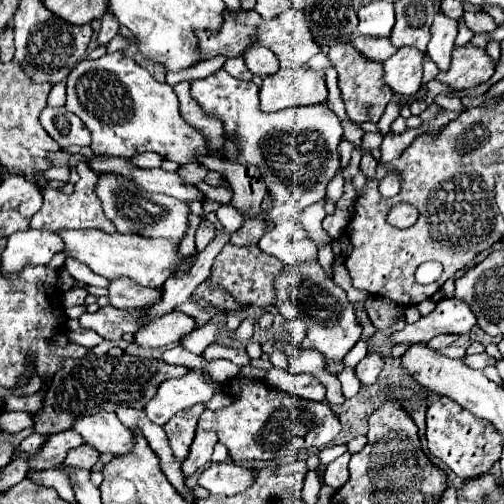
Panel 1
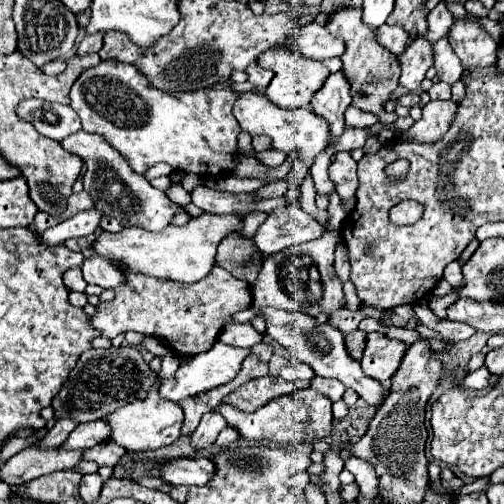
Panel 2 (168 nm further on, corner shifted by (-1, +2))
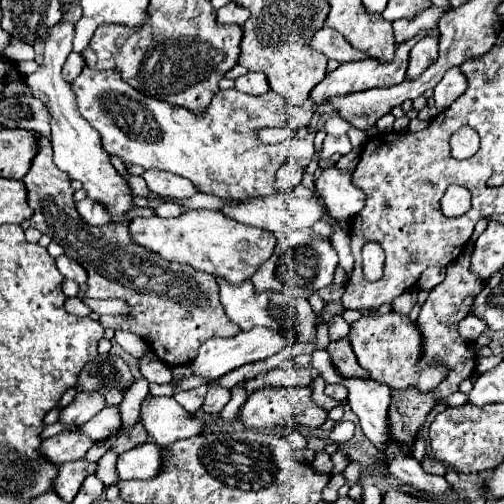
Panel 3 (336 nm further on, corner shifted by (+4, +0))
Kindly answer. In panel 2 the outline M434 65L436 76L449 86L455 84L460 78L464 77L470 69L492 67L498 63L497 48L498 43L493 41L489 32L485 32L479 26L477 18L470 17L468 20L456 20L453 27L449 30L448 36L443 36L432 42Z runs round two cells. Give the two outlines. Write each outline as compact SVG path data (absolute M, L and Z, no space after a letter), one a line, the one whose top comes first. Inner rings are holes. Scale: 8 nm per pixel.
M477 18L454 21L448 39L450 48L460 57L465 73L470 69L492 67L498 63L498 43L479 26Z
M443 36L432 42L434 65L436 76L449 86L455 84L460 78L464 77L465 72L460 61L460 57L450 48L448 36Z

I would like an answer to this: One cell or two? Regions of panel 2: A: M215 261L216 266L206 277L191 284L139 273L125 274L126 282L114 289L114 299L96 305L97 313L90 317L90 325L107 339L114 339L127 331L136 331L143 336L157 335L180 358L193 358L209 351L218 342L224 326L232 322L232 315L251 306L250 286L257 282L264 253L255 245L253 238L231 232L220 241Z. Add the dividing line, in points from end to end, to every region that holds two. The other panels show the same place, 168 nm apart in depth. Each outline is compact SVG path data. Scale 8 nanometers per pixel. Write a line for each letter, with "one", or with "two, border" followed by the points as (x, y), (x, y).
A: two, border (216, 266), (222, 266), (237, 278), (244, 280), (249, 286)

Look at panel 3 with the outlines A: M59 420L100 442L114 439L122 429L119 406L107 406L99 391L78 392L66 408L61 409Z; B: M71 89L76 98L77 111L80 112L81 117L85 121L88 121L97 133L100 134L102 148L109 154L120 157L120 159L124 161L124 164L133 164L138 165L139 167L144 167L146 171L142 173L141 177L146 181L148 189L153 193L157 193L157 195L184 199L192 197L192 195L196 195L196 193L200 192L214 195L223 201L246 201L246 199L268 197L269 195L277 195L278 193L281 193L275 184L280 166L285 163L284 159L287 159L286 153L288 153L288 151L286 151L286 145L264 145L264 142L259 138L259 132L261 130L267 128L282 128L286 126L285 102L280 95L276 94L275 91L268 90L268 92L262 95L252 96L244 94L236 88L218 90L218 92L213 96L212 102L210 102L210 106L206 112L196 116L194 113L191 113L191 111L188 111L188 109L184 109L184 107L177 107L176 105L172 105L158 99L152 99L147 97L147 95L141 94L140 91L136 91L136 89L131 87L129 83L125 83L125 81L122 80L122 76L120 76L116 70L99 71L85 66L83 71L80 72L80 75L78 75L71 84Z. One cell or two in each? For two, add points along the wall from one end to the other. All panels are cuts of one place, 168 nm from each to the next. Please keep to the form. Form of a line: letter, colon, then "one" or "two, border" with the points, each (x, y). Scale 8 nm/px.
A: two, border (106, 405), (92, 417), (78, 427)
B: two, border (146, 170), (148, 168), (159, 168), (179, 174), (187, 178), (198, 192)

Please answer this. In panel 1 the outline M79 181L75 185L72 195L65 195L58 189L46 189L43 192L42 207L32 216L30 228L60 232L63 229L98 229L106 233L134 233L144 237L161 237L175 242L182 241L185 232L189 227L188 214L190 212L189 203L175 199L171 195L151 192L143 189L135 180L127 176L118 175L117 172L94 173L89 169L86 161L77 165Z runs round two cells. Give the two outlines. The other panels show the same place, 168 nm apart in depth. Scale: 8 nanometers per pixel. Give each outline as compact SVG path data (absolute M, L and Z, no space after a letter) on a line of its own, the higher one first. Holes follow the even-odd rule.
M86 161L80 162L77 166L80 179L77 181L72 195L65 195L58 189L46 189L43 192L42 207L32 216L31 229L54 232L60 232L63 229L98 229L106 233L117 232L116 226L113 226L112 221L109 221L102 210L100 200L93 193L94 185L98 180L97 173L89 169Z
M99 172L93 193L100 200L102 210L119 233L134 233L144 237L161 237L175 242L182 241L189 227L189 203L175 199L171 195L143 189L135 180L117 172Z

